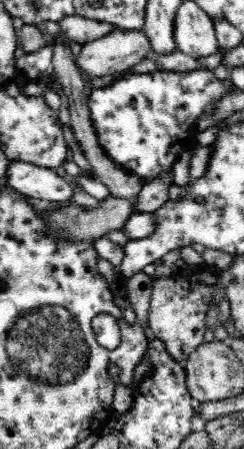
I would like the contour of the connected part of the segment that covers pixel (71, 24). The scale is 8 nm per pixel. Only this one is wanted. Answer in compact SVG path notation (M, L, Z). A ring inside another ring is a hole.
M68 16L57 22L60 30L69 40L75 40L84 44L91 42L109 34L113 29L117 29L112 24L89 20L81 16Z

